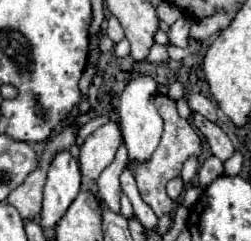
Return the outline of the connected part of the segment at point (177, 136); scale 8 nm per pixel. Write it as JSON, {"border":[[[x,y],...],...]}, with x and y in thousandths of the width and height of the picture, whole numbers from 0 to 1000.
{"border":[[[625,390],[618,432],[633,448],[629,465],[649,490],[649,506],[657,506],[641,589],[633,589],[625,622],[610,631],[610,647],[586,672],[514,672],[506,697],[522,697],[522,714],[530,714],[538,747],[546,747],[546,780],[554,780],[554,805],[562,805],[570,838],[594,846],[618,888],[641,900],[649,888],[677,884],[689,863],[689,830],[657,797],[665,755],[721,722],[721,697],[729,697],[729,680],[737,680],[737,664],[753,647],[801,639],[801,581],[793,581],[777,531],[753,515],[753,498],[737,498],[737,490],[721,490],[705,473],[697,415],[681,415],[669,398],[649,398],[649,390]]]}

